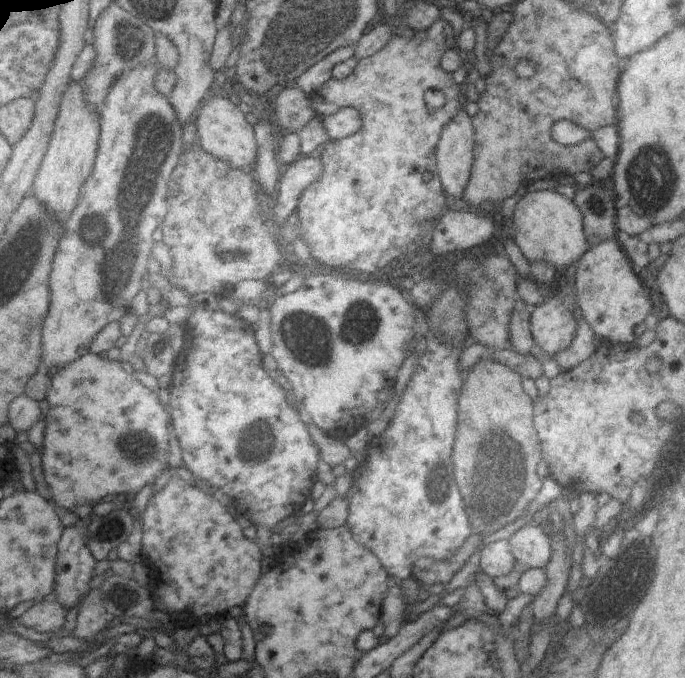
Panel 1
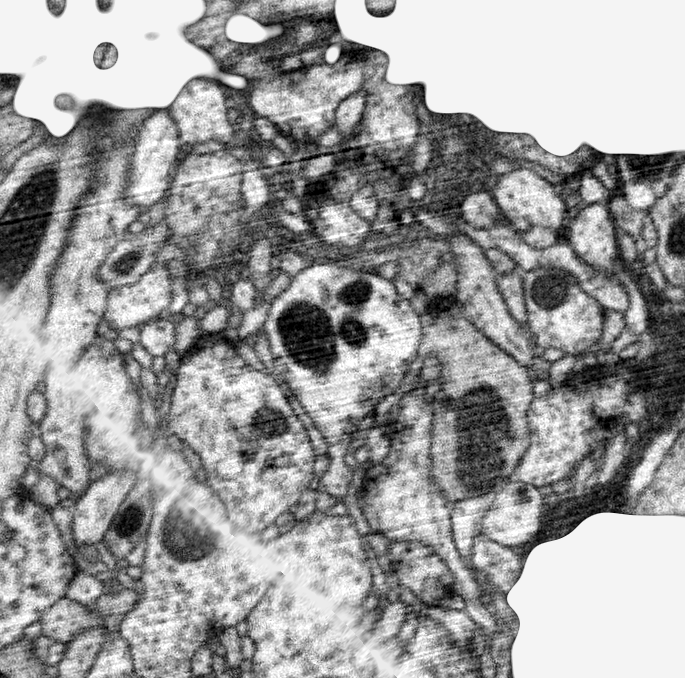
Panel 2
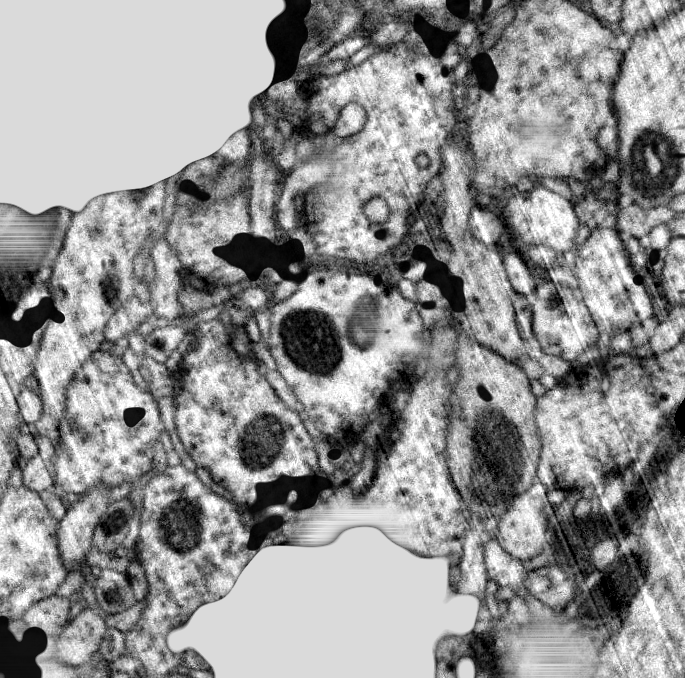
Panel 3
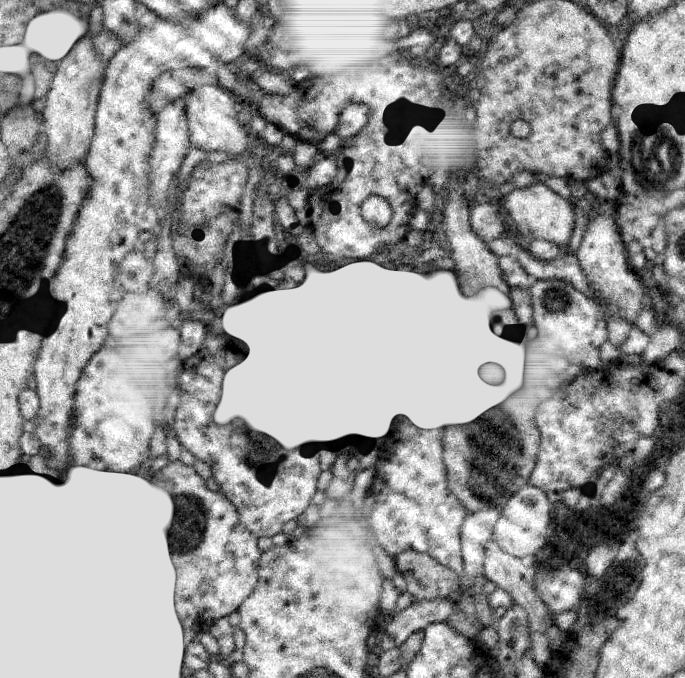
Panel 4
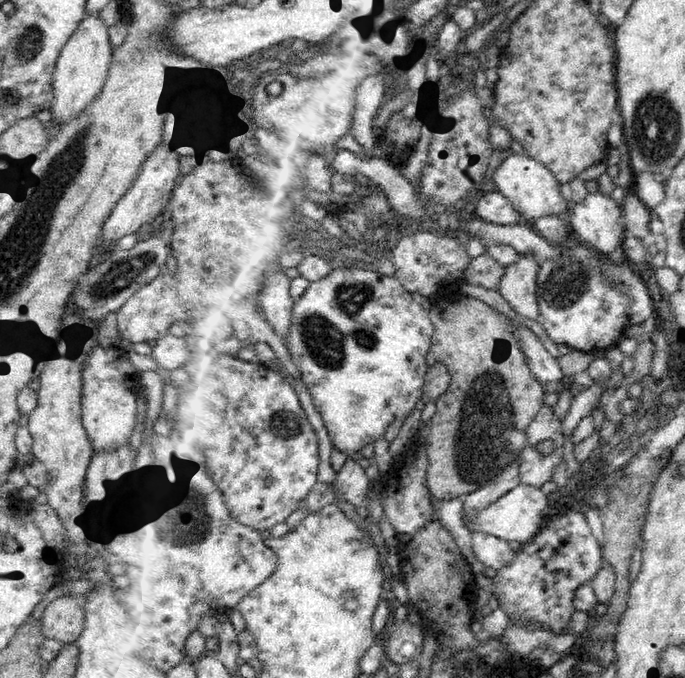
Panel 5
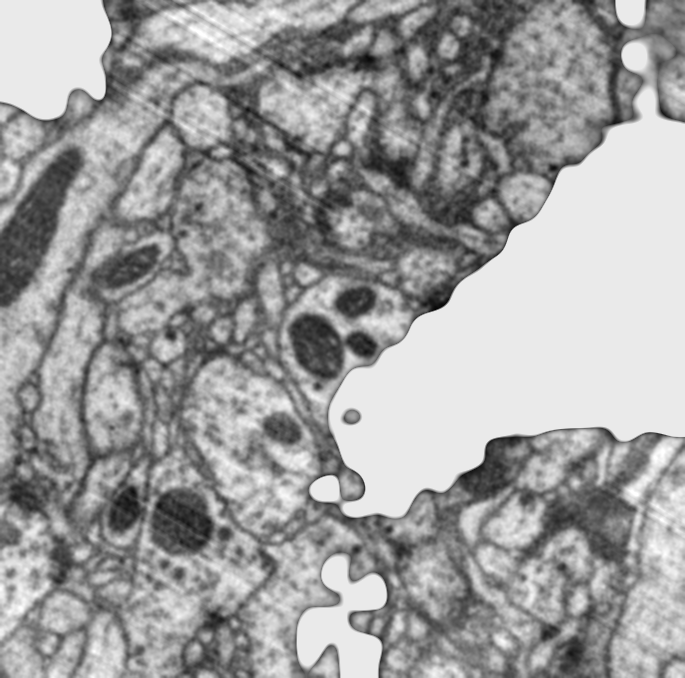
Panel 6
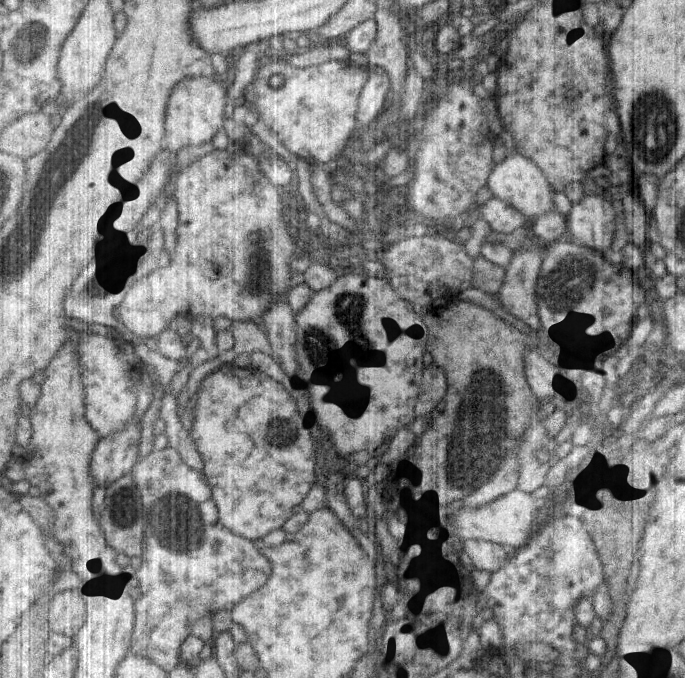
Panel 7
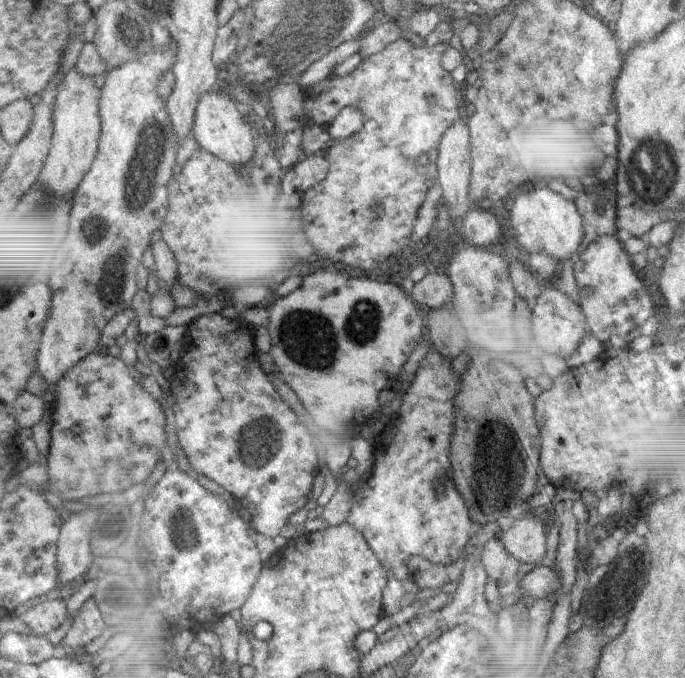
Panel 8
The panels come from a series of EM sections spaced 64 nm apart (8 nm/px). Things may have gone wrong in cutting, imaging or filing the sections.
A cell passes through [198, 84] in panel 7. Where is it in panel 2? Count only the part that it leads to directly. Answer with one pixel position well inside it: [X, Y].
[199, 106]

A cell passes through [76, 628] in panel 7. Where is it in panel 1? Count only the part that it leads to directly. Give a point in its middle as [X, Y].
[46, 617]

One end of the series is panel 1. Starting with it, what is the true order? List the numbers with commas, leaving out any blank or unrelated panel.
1, 8, 3, 4, 2, 6, 5, 7

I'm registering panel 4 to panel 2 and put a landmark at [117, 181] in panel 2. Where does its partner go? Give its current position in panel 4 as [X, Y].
[124, 188]

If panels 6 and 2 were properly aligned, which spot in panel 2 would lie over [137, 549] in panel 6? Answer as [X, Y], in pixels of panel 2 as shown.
[145, 556]

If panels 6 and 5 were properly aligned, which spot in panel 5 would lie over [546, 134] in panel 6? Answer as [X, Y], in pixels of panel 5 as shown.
[548, 127]

